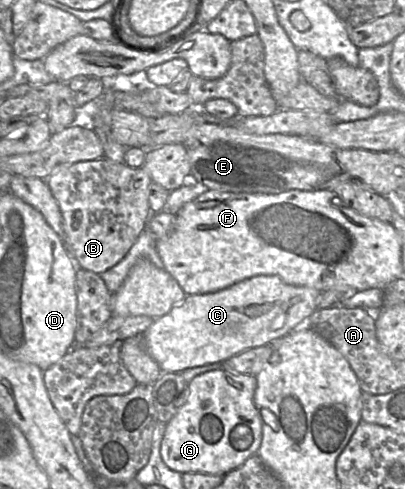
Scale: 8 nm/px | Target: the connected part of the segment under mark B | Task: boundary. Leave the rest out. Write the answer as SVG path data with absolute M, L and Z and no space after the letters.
M103 157L56 170L46 182L62 214L62 240L78 268L102 274L125 257L147 227L152 180L143 167L132 168Z

